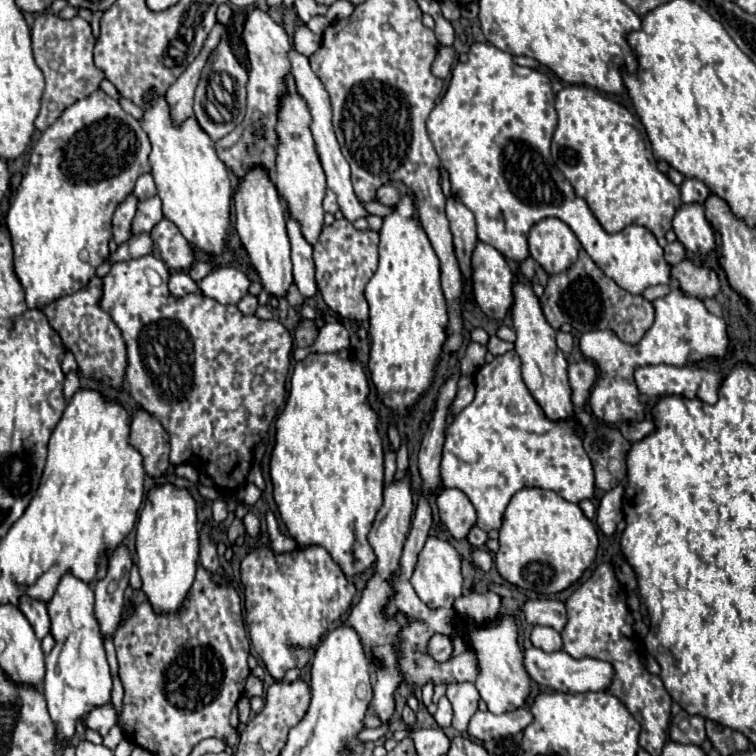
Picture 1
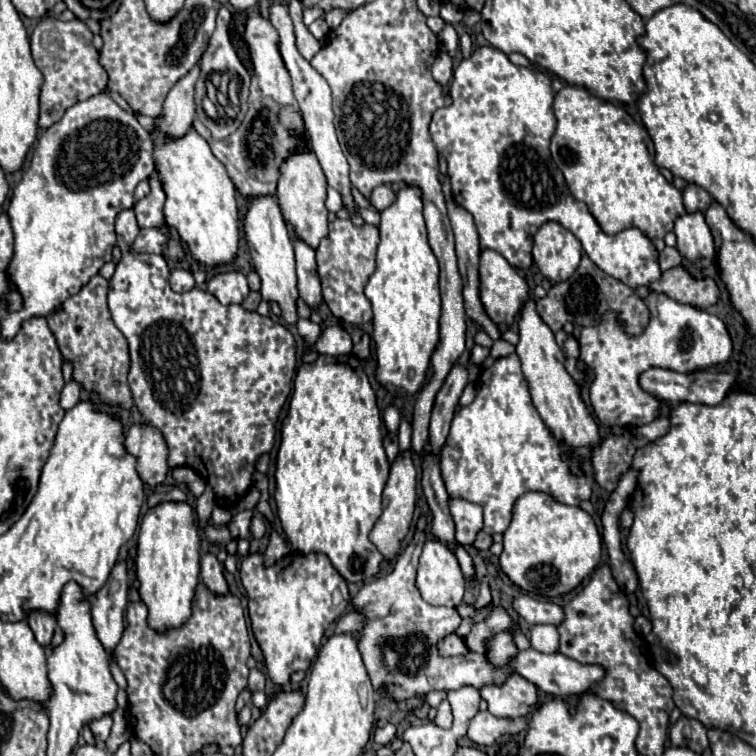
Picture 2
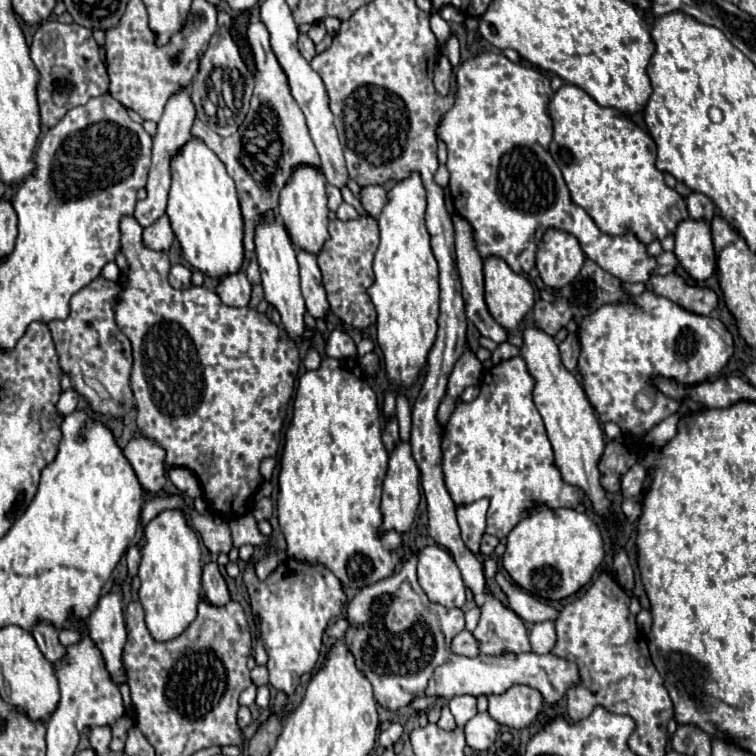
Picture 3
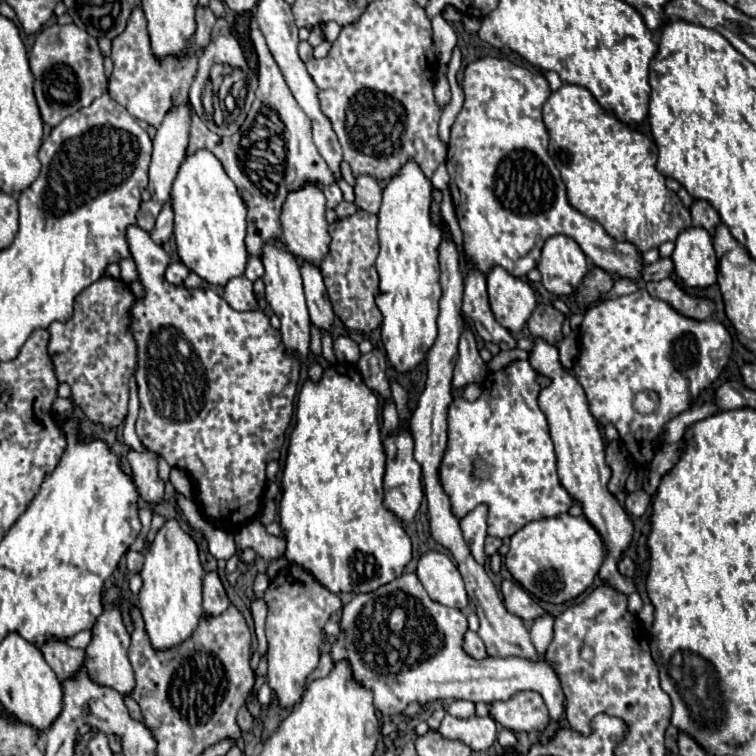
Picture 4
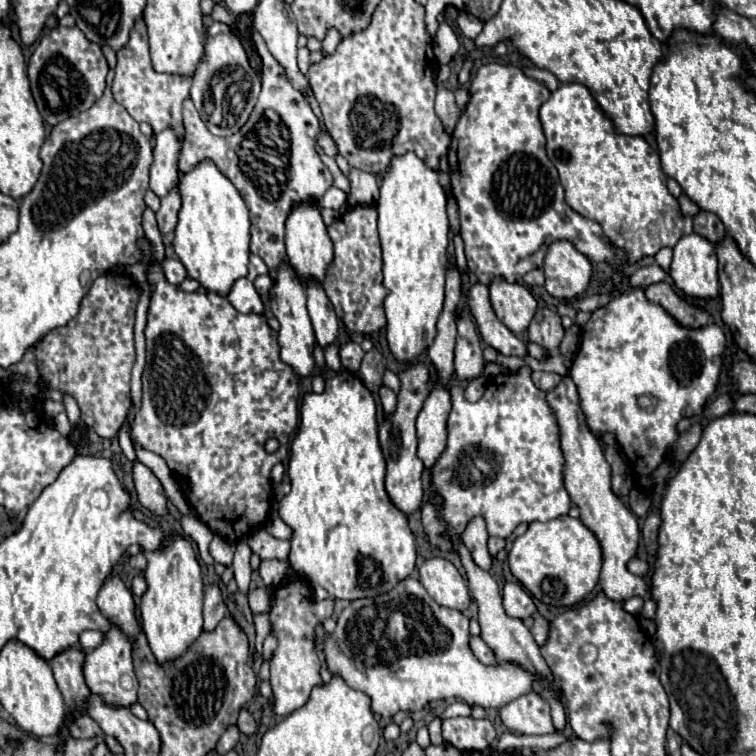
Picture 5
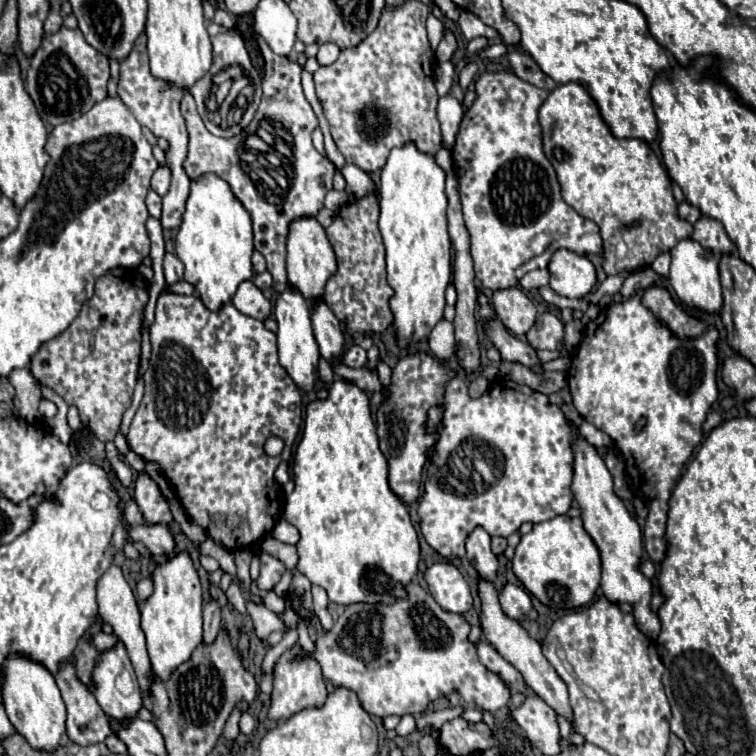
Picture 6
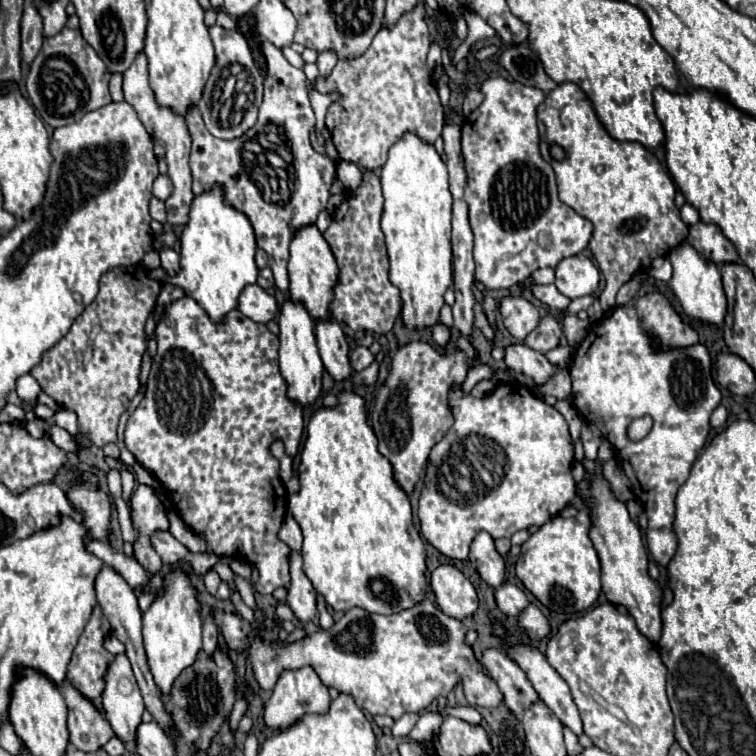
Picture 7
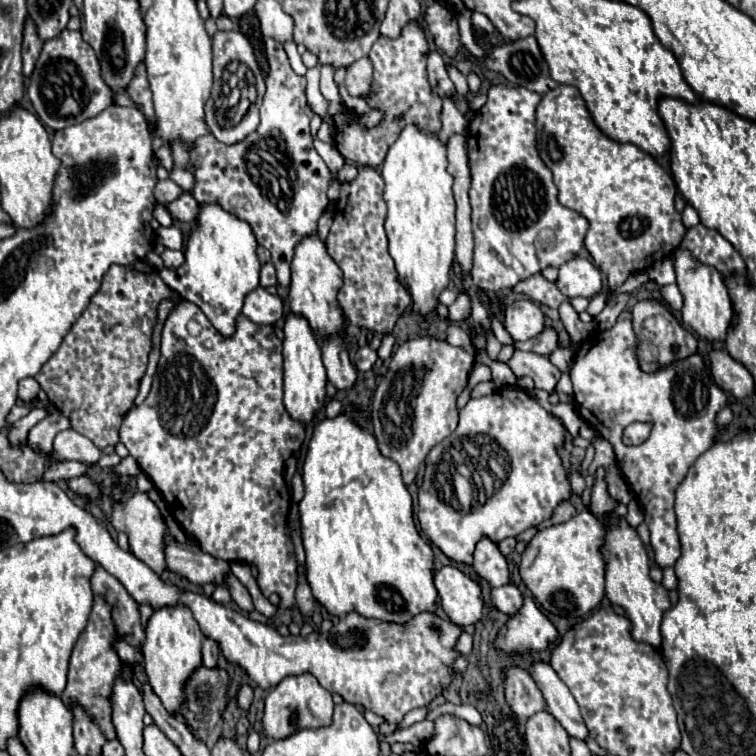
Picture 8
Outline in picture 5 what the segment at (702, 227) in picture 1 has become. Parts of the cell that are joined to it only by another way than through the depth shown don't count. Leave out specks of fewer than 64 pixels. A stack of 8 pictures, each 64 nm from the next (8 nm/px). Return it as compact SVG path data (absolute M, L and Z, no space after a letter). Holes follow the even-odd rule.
M682 236L674 246L674 260L668 270L674 286L692 298L716 298L718 284L718 258L714 246L702 236Z

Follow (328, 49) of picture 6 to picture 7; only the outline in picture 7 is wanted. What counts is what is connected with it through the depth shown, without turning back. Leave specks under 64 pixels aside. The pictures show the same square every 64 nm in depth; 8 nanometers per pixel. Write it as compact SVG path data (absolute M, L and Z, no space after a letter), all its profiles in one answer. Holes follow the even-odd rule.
M322 52L322 54L318 56L318 70L320 70L320 76L322 76L322 78L328 78L330 72L332 72L332 68L336 66L336 62L338 62L338 58L336 58L334 52Z

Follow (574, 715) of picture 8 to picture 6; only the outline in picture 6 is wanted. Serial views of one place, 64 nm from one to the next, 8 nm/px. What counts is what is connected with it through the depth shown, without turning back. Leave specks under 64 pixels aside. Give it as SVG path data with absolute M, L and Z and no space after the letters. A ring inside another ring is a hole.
M480 580L478 584L480 588L480 598L482 598L482 616L480 616L480 624L482 624L482 632L486 636L486 640L512 664L516 666L526 684L558 714L558 716L564 716L570 724L574 724L574 712L572 712L572 706L570 706L570 696L568 696L568 686L564 684L564 680L560 680L560 676L556 674L556 670L548 664L548 660L544 658L542 654L542 648L540 644L528 636L528 632L512 618L508 618L500 604L498 604L498 592L494 588L492 582L486 582L486 580Z

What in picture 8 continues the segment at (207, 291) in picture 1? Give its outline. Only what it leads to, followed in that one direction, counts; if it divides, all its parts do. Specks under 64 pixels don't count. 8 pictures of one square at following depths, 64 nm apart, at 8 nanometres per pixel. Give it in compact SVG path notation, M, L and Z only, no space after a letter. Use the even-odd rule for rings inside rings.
M256 288L256 292L248 294L242 314L254 324L276 324L284 318L284 304L280 296L274 296L264 288Z

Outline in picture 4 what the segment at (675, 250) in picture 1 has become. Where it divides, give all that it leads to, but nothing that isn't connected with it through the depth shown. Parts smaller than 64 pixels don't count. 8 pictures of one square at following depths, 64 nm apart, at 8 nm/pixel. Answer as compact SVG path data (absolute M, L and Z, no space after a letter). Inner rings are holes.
M666 258L666 260L658 260L658 262L650 264L650 266L646 266L642 270L640 278L646 284L646 282L654 282L654 280L664 280L670 274L672 274L672 262L670 262L670 258Z

